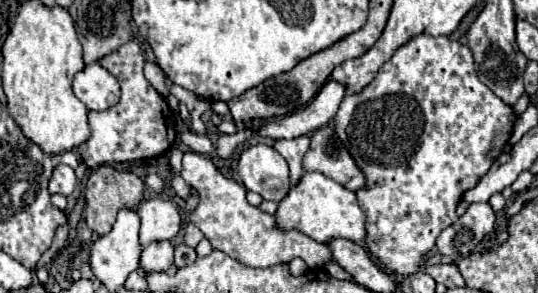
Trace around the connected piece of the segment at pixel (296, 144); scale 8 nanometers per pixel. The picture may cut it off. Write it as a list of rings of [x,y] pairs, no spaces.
[[[306,134],[292,138],[292,140],[276,140],[274,142],[274,148],[286,158],[286,162],[290,166],[292,186],[296,186],[302,176],[302,158],[304,158],[308,146],[310,146],[310,136],[306,136]]]

